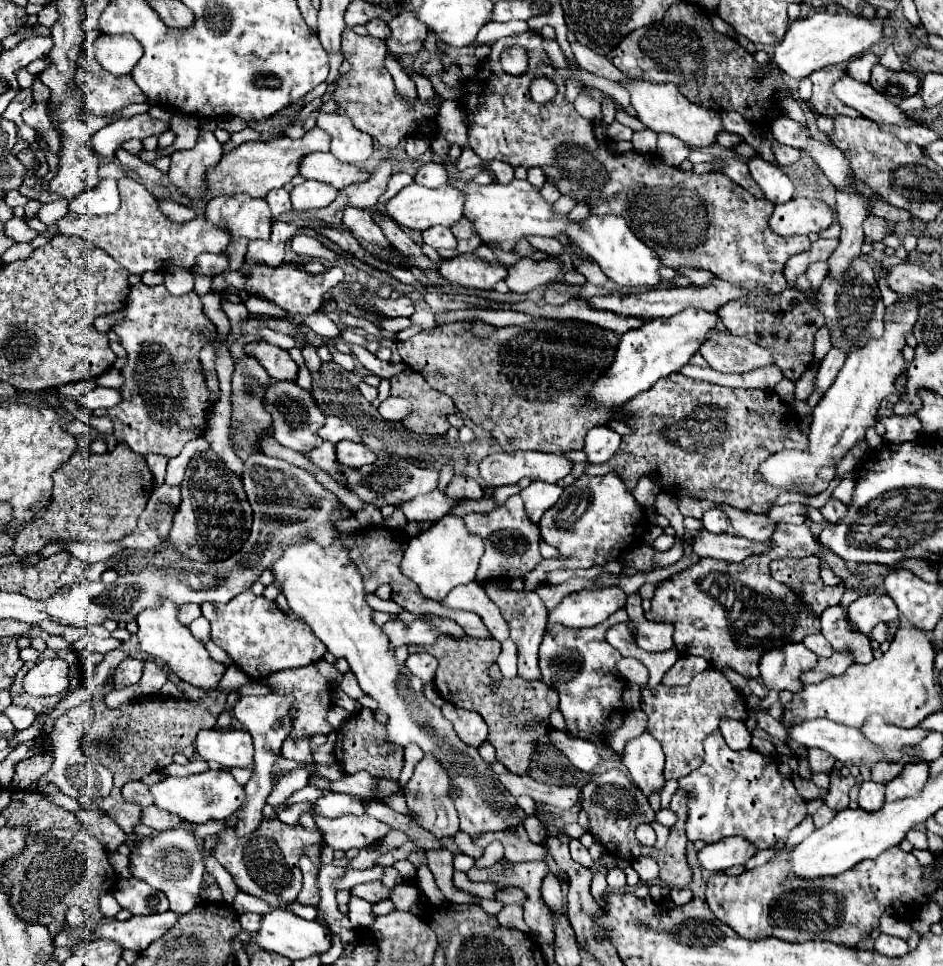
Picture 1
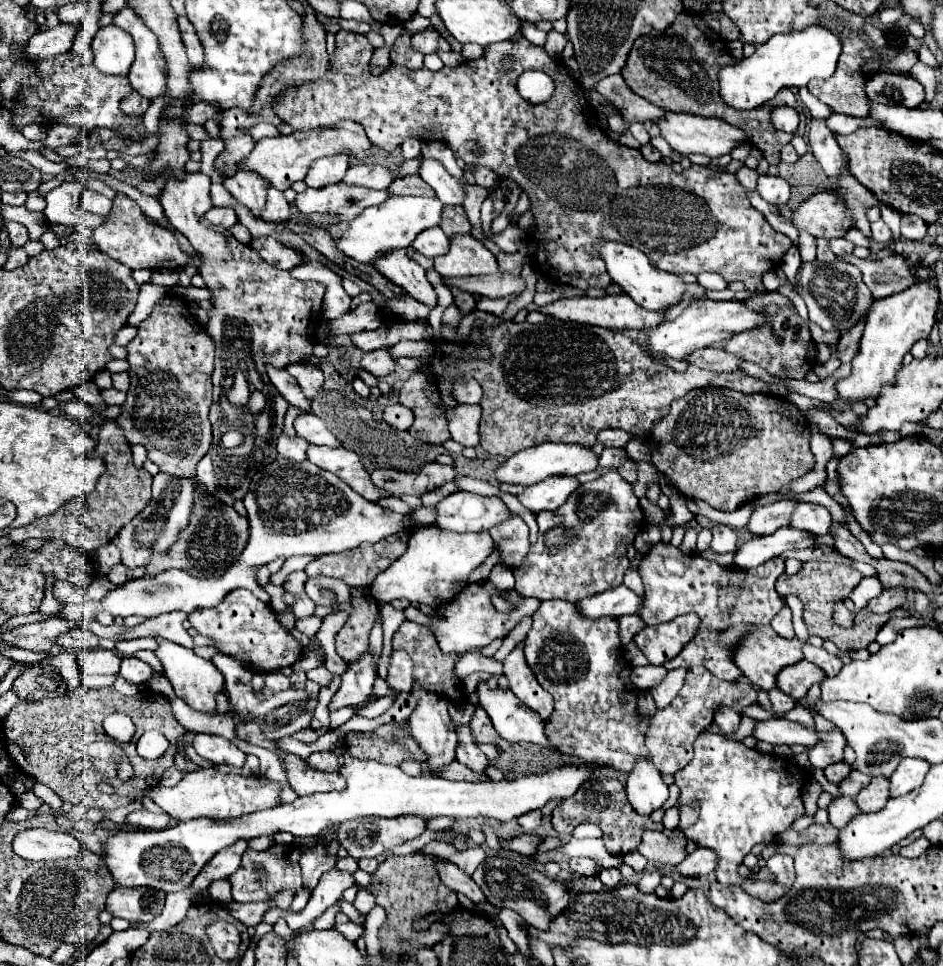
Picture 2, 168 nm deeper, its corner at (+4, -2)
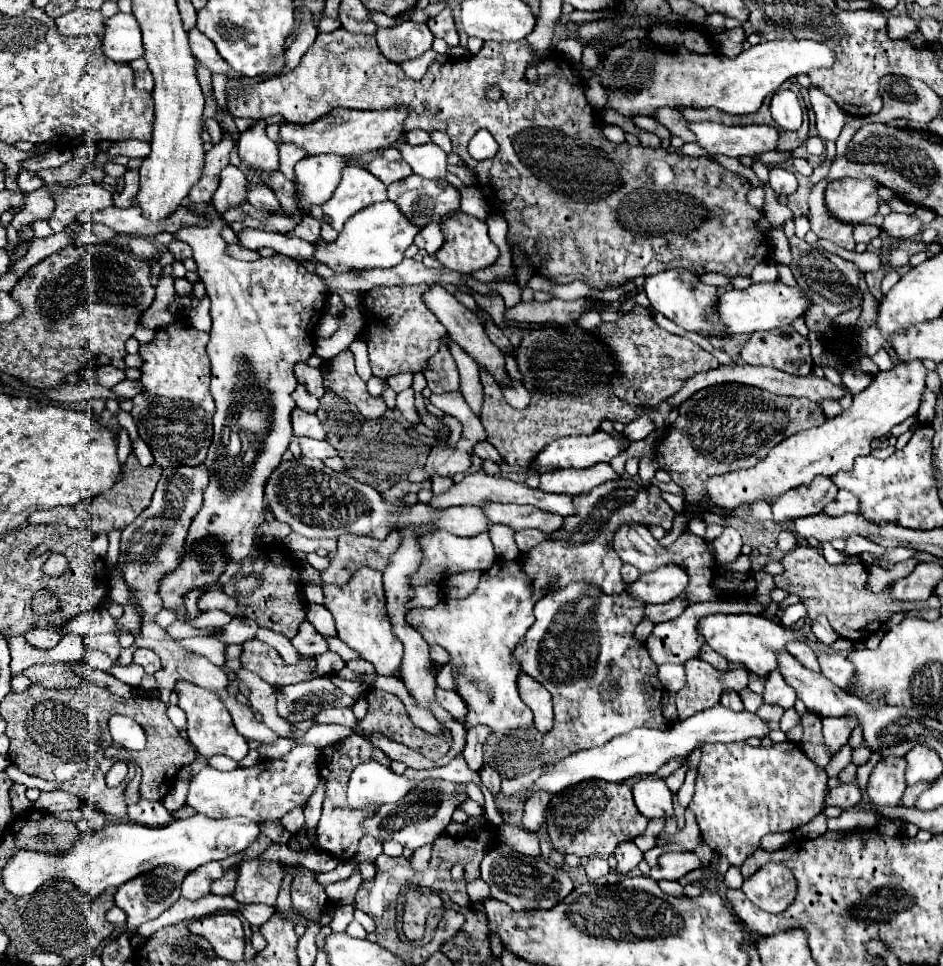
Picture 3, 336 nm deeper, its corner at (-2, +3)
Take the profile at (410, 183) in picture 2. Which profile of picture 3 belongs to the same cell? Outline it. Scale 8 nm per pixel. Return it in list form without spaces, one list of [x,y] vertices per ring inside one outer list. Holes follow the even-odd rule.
[[[408,176],[400,182],[394,182],[388,186],[388,198],[400,208],[400,212],[420,230],[426,228],[432,222],[442,222],[448,214],[456,212],[460,208],[460,192],[448,184],[446,180],[428,180],[424,176]]]

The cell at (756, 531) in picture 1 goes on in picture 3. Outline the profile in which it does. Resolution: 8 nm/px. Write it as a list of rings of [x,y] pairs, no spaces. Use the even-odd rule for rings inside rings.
[[[816,476],[810,486],[800,486],[790,490],[788,494],[780,496],[774,506],[772,514],[776,522],[790,522],[800,516],[816,516],[836,498],[836,484],[830,478]]]

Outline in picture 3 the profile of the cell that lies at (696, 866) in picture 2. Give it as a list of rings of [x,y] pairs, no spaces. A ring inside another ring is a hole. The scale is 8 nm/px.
[[[670,852],[662,854],[656,866],[650,870],[650,878],[654,880],[680,880],[690,870],[700,868],[700,860],[696,860],[694,852]]]

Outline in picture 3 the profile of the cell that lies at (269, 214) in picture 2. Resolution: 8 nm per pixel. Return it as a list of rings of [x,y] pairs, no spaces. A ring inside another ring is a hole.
[[[248,184],[248,188],[246,188],[246,202],[252,204],[254,208],[258,208],[258,210],[264,210],[264,212],[280,210],[280,204],[278,204],[274,192],[268,186],[264,186],[264,184],[258,184],[258,186],[256,184],[254,186]]]

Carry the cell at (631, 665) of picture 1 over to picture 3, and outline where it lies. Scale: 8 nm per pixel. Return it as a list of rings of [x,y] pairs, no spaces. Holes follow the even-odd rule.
[[[664,664],[658,668],[658,678],[664,684],[664,688],[668,688],[670,692],[680,692],[686,684],[686,672],[684,666],[676,666],[676,664]]]

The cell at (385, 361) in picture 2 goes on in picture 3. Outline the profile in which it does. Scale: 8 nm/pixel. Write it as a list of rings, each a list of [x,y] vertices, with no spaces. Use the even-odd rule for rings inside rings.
[[[428,284],[418,286],[394,286],[382,288],[376,286],[370,292],[362,294],[362,306],[366,316],[364,340],[368,344],[368,358],[374,376],[388,378],[402,372],[424,372],[428,360],[438,352],[442,344],[450,344],[448,332],[426,306],[422,294]]]

